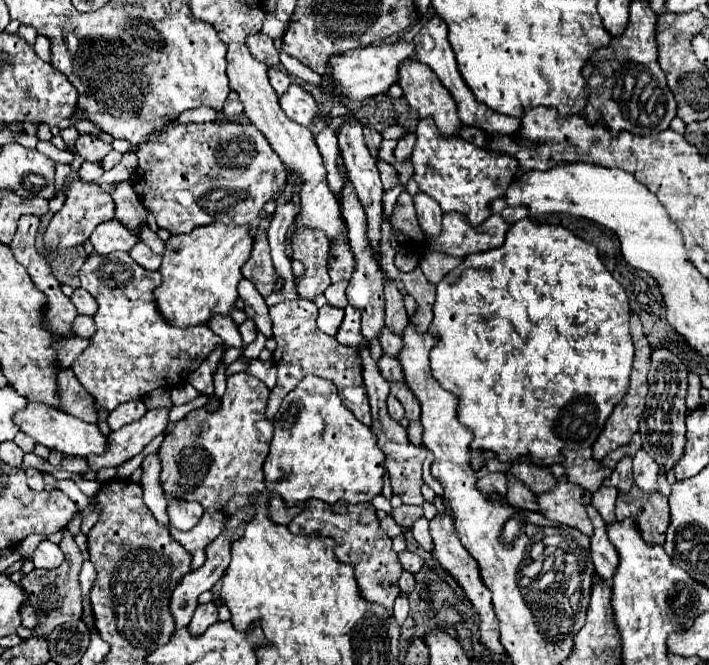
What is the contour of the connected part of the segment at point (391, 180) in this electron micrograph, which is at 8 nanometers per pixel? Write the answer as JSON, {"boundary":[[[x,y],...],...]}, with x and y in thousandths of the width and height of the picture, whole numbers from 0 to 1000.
{"boundary":[[[533,245],[533,257],[536,257],[536,266],[539,266],[539,278],[542,278],[542,287],[550,287],[561,278],[561,263],[559,263],[559,254],[547,245]]]}

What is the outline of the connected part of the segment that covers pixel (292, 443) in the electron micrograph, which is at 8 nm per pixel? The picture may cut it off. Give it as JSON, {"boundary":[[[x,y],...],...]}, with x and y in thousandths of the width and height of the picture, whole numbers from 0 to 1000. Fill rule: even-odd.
{"boundary":[[[429,570],[420,576],[415,588],[403,594],[395,609],[395,618],[386,627],[386,657],[381,669],[381,681],[372,693],[372,726],[375,735],[392,741],[406,762],[417,756],[429,756],[434,750],[451,750],[463,759],[471,759],[477,750],[488,750],[496,756],[525,753],[536,744],[542,729],[542,681],[530,666],[522,642],[511,639],[477,597],[477,588],[468,579],[465,597],[429,597]]]}

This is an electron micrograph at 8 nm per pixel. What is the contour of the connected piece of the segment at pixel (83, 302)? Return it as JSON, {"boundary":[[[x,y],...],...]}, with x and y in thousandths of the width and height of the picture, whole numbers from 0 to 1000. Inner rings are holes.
{"boundary":[[[116,432],[104,435],[104,444],[99,450],[102,450],[102,456],[104,456],[104,462],[110,465],[113,474],[133,474],[135,465],[138,465],[135,450],[121,435],[116,435]]]}

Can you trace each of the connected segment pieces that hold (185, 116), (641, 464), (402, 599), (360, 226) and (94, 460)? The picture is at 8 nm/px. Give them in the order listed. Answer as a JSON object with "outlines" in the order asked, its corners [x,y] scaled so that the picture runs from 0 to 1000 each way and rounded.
{"outlines":[[[[276,161],[271,167],[262,167],[251,176],[251,182],[243,182],[243,185],[291,185],[291,182],[305,182],[307,170],[302,164],[293,164],[293,161]]],[[[900,678],[894,687],[894,726],[911,741],[925,741],[928,738],[928,699],[917,693],[911,678]]],[[[564,893],[556,905],[554,925],[561,940],[567,941],[577,922],[577,904],[571,893]]],[[[491,266],[488,269],[488,278],[485,278],[485,287],[482,287],[482,326],[488,332],[488,338],[494,341],[494,377],[499,380],[499,395],[502,395],[502,405],[496,411],[496,423],[488,435],[488,445],[491,456],[496,462],[505,465],[509,469],[509,498],[513,501],[516,510],[528,510],[533,507],[536,495],[542,492],[542,453],[539,453],[539,408],[536,408],[536,398],[533,392],[525,386],[525,374],[516,362],[516,323],[513,323],[513,314],[499,290],[499,281],[491,278]]],[[[214,615],[206,621],[206,627],[200,627],[200,633],[189,633],[166,648],[158,648],[150,681],[138,687],[121,687],[124,708],[138,711],[147,702],[166,702],[189,684],[200,681],[200,675],[234,645],[237,618],[240,615]]]]}

